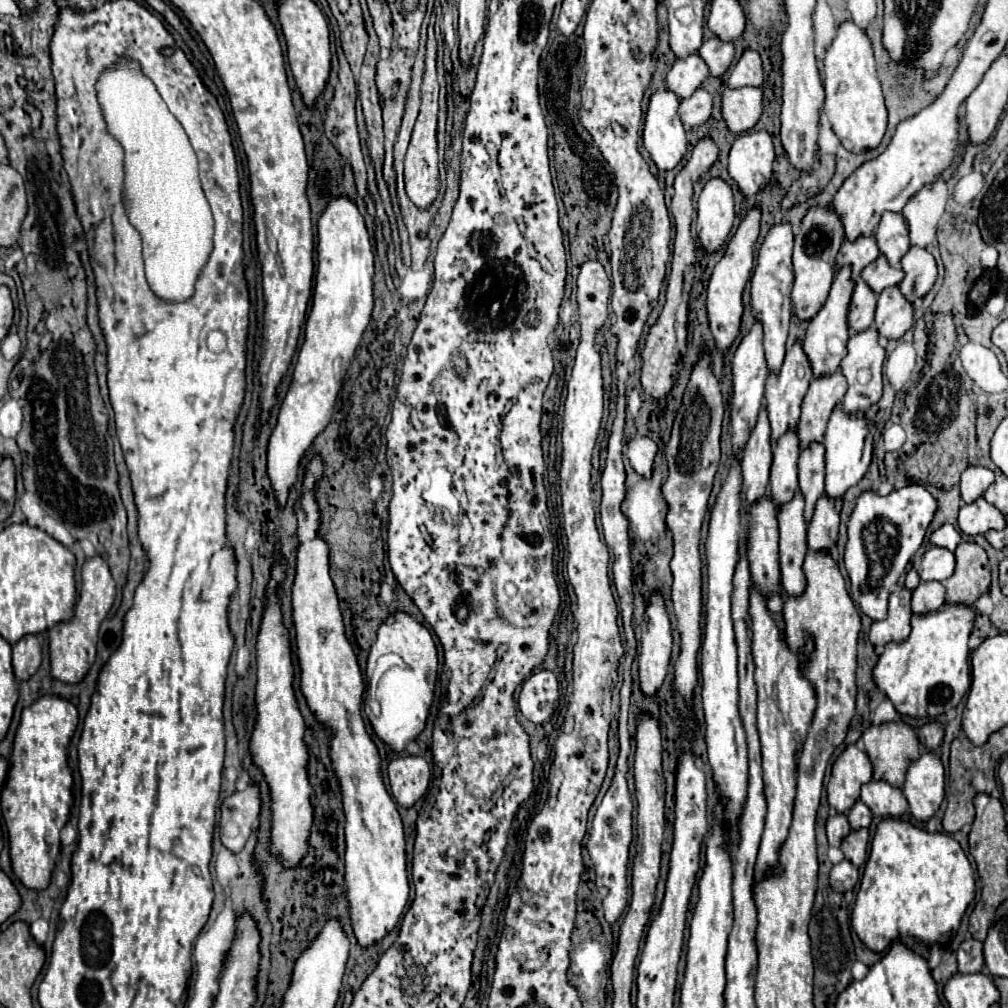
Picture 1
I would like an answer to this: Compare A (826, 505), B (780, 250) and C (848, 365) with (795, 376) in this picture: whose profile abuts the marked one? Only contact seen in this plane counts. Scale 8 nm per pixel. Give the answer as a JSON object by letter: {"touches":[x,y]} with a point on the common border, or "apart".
{"A":"apart","B":{"touches":[782,363]},"C":"apart"}

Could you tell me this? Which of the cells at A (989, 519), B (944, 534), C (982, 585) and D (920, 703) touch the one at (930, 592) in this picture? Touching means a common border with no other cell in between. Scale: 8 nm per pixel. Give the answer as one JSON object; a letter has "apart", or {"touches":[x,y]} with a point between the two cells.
{"A":"apart","B":"apart","C":{"touches":[945,591]},"D":{"touches":[928,612]}}

